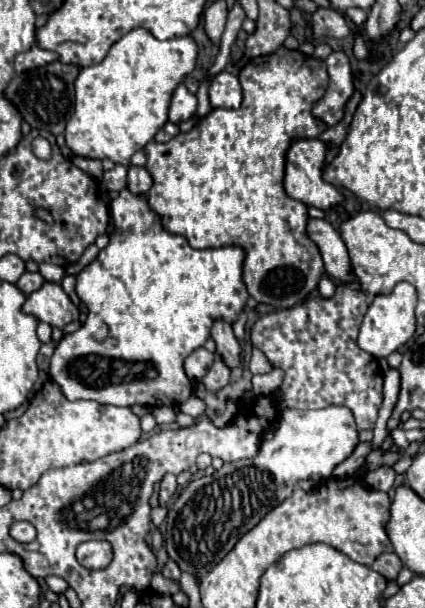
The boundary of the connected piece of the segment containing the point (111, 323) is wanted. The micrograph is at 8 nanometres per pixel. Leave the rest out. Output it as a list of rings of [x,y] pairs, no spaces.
[[[122,189],[118,193],[118,197],[110,203],[110,217],[114,223],[114,231],[110,235],[110,243],[98,253],[98,257],[84,267],[78,277],[76,277],[76,295],[80,297],[80,301],[86,305],[88,309],[88,317],[82,323],[82,327],[74,333],[66,333],[60,343],[54,349],[54,355],[50,359],[50,379],[60,387],[60,391],[64,393],[64,397],[68,401],[76,401],[76,399],[90,399],[90,401],[98,401],[102,405],[116,405],[116,407],[132,407],[132,405],[144,405],[144,407],[160,407],[160,405],[170,405],[170,407],[178,407],[180,403],[184,403],[192,391],[194,385],[192,381],[188,381],[186,373],[184,373],[184,357],[188,357],[188,353],[192,353],[194,349],[202,347],[206,343],[206,339],[210,337],[210,325],[216,317],[222,317],[228,323],[234,323],[238,319],[238,313],[242,311],[242,307],[246,305],[248,299],[248,291],[246,285],[242,281],[242,261],[244,261],[244,251],[240,247],[218,247],[218,249],[192,249],[188,245],[188,241],[182,235],[172,235],[168,231],[162,229],[160,219],[156,217],[156,213],[152,213],[152,209],[148,209],[146,203],[146,195],[132,195],[128,189]]]

